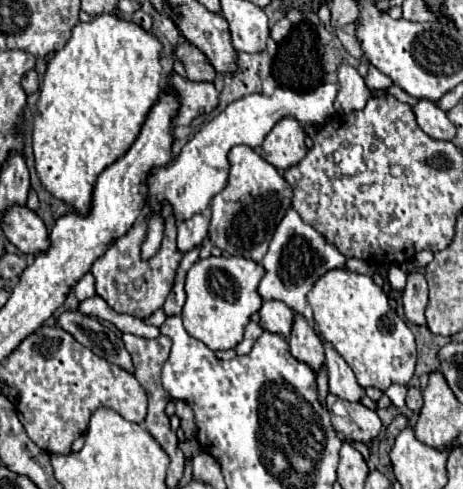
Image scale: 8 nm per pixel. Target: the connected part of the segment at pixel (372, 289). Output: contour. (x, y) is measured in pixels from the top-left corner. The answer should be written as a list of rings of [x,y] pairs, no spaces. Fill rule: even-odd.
[[[347,268],[329,270],[313,284],[309,304],[319,334],[343,356],[363,388],[375,386],[385,392],[391,384],[407,384],[413,378],[417,354],[413,332],[389,308],[385,292],[371,276]]]

